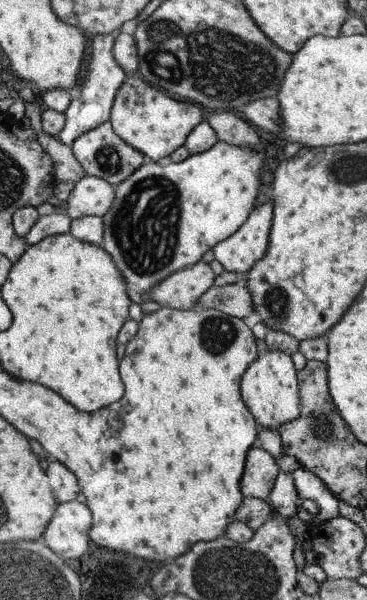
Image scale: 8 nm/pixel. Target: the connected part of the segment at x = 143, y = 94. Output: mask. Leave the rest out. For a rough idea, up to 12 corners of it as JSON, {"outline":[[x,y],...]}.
{"outline":[[129,75],[110,112],[113,130],[153,161],[183,147],[203,121]]}

